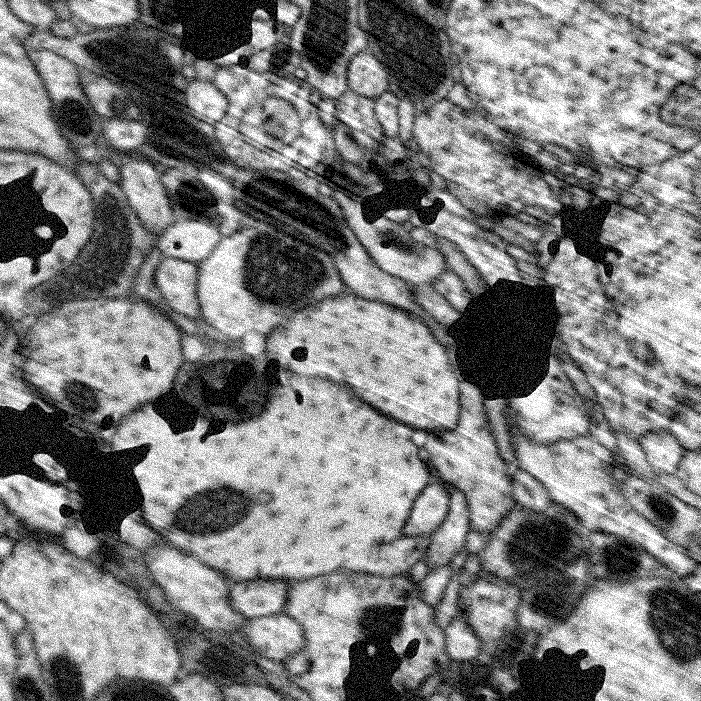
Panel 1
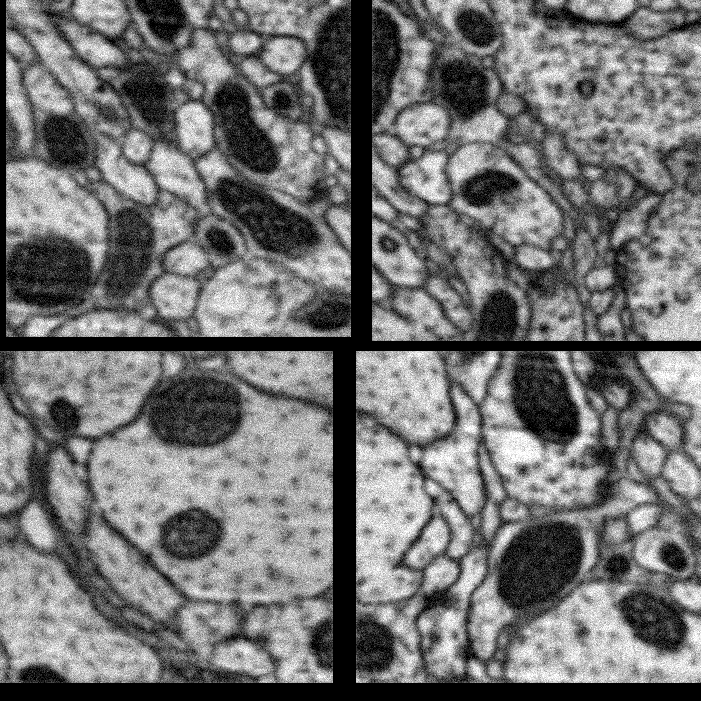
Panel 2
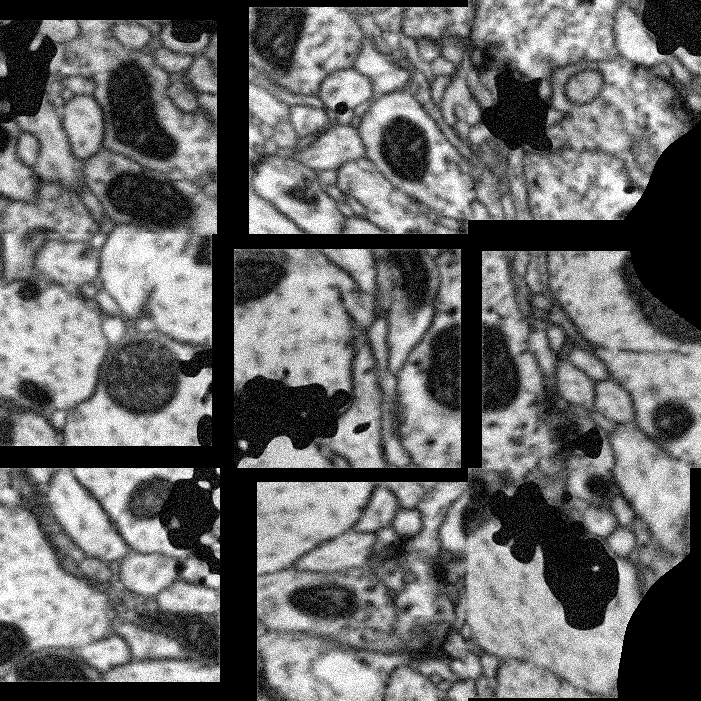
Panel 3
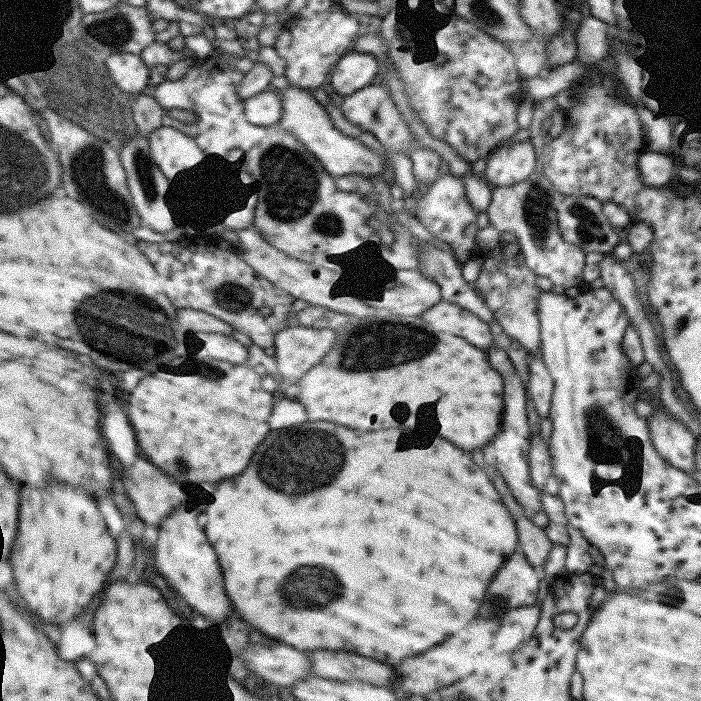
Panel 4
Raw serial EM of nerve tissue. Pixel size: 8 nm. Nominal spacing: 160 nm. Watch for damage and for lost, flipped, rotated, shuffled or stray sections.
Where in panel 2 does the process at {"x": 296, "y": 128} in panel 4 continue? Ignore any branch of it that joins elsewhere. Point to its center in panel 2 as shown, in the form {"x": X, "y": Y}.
{"x": 343, "y": 146}

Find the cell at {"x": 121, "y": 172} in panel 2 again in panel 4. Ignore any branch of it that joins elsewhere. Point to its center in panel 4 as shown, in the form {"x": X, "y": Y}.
{"x": 158, "y": 207}

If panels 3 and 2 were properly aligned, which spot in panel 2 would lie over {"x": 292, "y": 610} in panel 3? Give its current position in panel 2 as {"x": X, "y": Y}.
{"x": 297, "y": 646}

